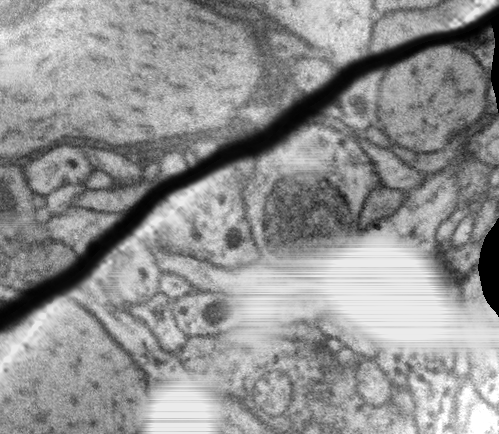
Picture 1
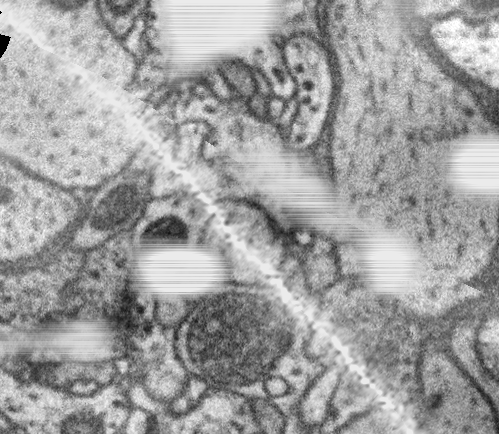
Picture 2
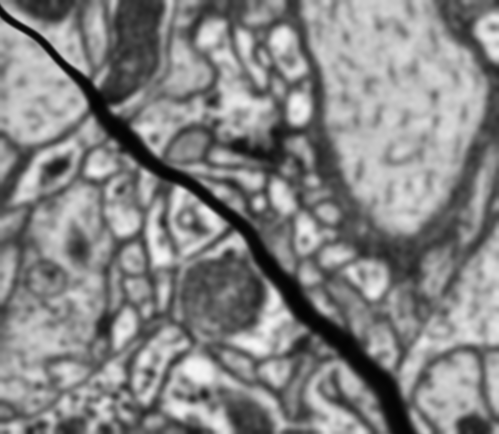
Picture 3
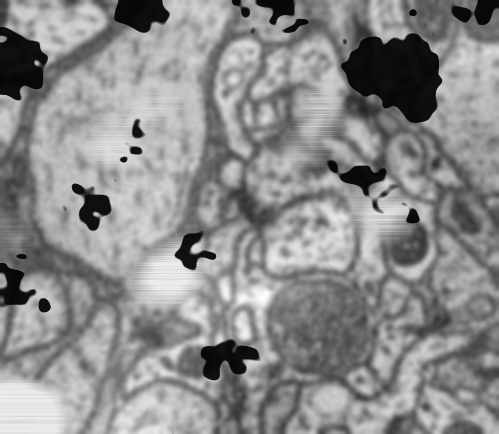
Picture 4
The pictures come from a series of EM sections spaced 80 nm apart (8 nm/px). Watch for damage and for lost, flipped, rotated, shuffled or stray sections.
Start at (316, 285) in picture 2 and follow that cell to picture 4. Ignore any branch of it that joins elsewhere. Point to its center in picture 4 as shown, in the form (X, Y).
(220, 244)

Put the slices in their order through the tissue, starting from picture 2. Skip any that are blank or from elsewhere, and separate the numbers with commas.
2, 4, 1, 3

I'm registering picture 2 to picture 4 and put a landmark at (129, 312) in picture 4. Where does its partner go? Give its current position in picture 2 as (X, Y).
(412, 330)

